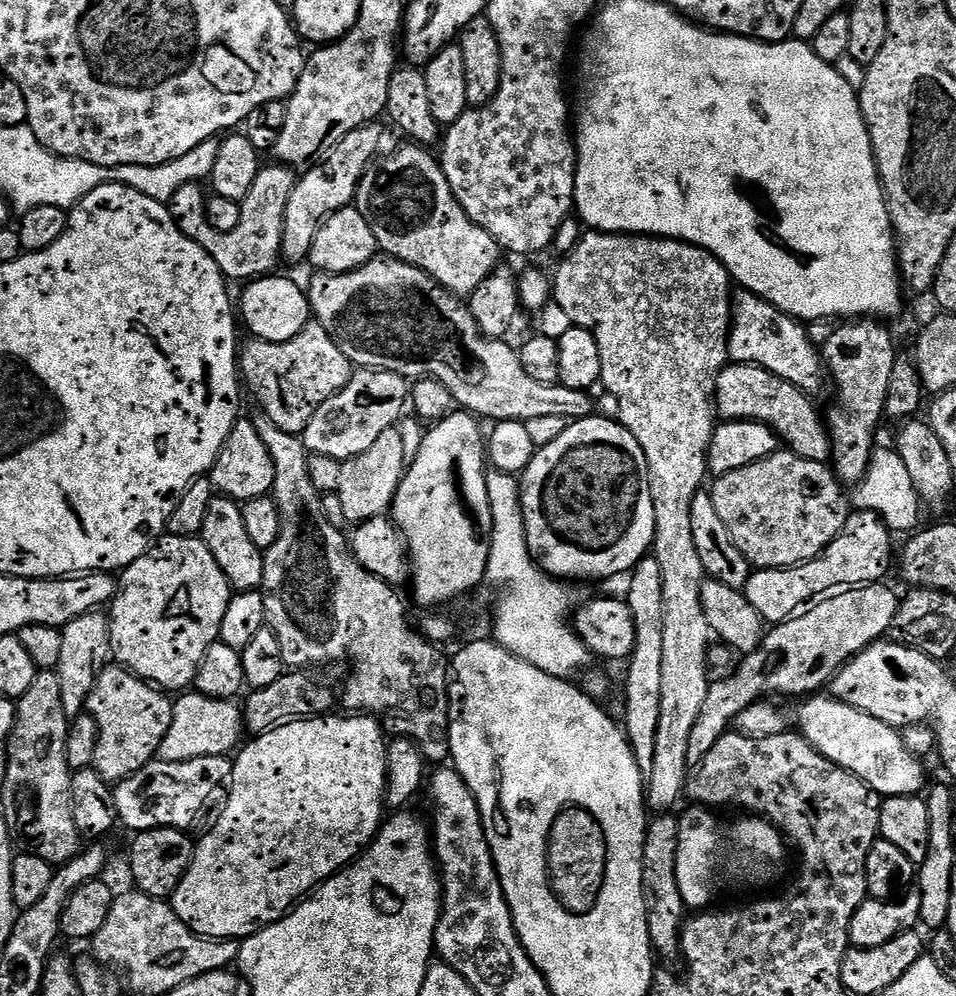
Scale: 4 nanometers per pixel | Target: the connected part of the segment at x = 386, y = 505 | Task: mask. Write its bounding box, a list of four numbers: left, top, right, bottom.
[338,427,406,526]

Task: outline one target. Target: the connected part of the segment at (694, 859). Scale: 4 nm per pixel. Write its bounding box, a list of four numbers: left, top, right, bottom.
[678,806,786,910]

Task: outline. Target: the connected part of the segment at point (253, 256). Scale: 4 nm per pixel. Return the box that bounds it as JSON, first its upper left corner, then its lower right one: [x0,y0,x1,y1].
[170,166,298,282]

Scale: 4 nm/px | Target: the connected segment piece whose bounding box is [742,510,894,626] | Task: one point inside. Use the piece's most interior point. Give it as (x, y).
(862, 554)

